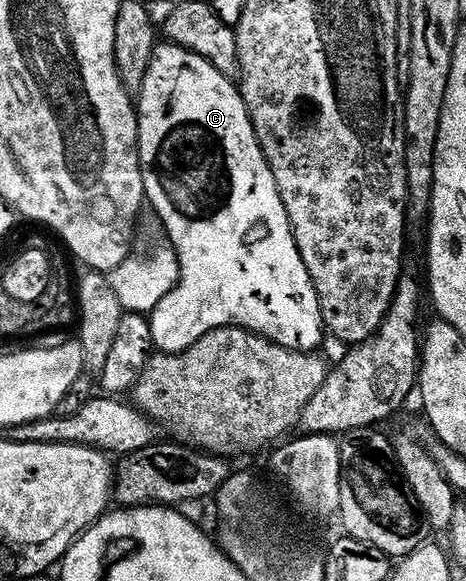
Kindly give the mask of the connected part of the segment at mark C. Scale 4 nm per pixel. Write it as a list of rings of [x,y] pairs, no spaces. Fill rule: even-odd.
[[[171,43],[157,44],[150,71],[146,71],[144,85],[138,94],[138,120],[140,123],[140,170],[144,180],[144,195],[151,210],[160,217],[168,242],[172,245],[174,260],[178,266],[178,280],[175,289],[169,289],[160,298],[157,305],[152,306],[150,322],[153,333],[153,346],[160,353],[184,353],[191,349],[195,341],[200,341],[205,335],[217,327],[239,327],[249,329],[251,333],[259,333],[267,337],[275,345],[287,349],[297,349],[300,353],[310,353],[319,350],[319,345],[326,338],[324,316],[318,303],[318,295],[314,283],[310,279],[310,271],[306,271],[306,263],[302,263],[302,255],[296,246],[292,234],[292,224],[286,215],[286,207],[282,203],[282,195],[278,191],[278,183],[272,174],[272,168],[264,158],[258,135],[252,126],[248,108],[244,102],[241,90],[236,89],[231,80],[223,77],[202,55],[191,53]]]

